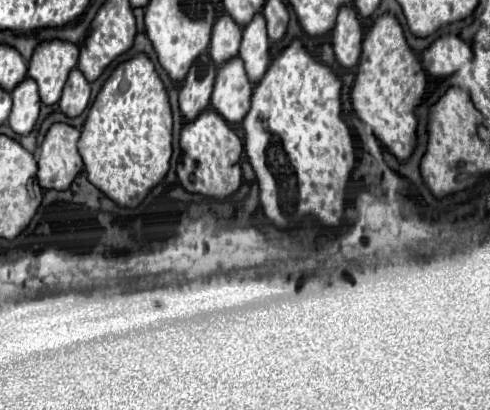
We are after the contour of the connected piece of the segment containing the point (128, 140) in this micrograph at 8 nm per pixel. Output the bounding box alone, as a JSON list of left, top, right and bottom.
[79,54,173,208]

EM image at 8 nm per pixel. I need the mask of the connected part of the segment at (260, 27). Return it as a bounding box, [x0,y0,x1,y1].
[239,14,271,84]

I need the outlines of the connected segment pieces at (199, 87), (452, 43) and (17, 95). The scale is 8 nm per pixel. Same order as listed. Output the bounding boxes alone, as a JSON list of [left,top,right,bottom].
[[179,52,215,120],[423,36,473,78],[9,78,41,134]]

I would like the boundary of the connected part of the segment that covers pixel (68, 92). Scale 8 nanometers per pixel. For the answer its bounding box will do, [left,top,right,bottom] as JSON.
[59,68,91,118]

